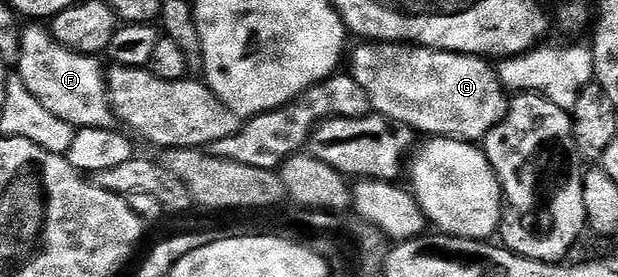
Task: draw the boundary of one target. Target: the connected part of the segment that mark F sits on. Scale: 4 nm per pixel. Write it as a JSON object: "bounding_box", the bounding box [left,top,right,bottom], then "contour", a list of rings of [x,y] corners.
{"bounding_box":[17,25,117,129],"contour":[[[27,25],[19,36],[17,74],[25,83],[25,88],[53,116],[59,117],[74,129],[80,127],[114,128],[117,120],[111,112],[111,102],[107,96],[105,67],[93,55],[82,55],[65,49],[51,36],[43,25]]]}

